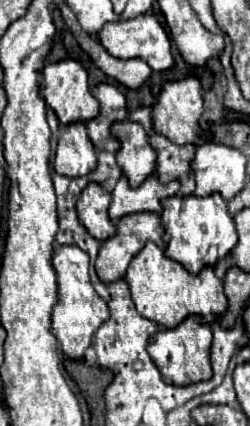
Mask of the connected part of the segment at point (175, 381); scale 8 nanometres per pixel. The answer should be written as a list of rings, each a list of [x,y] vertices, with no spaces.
[[[190,315],[174,329],[164,329],[156,333],[148,345],[148,353],[156,363],[164,383],[170,385],[194,385],[200,381],[208,381],[212,377],[210,369],[210,345],[212,345],[212,329],[210,325],[202,323],[198,315]]]

